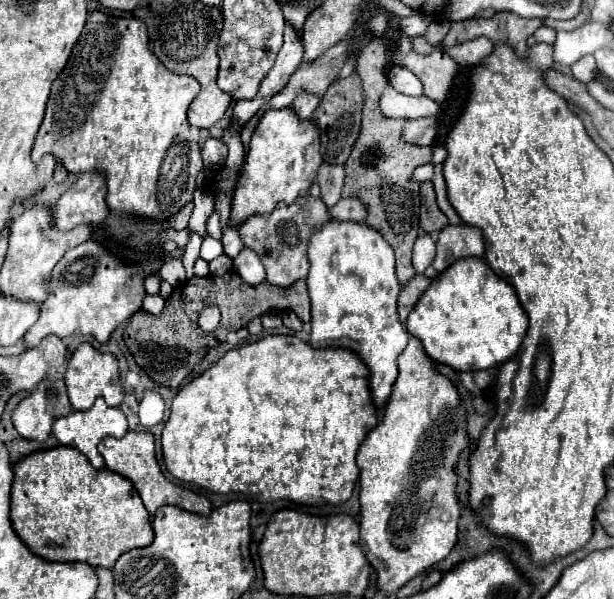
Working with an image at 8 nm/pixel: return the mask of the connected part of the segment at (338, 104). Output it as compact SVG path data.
M353 73L347 79L335 81L327 93L321 97L319 107L315 109L313 123L321 133L321 155L325 163L343 165L353 149L353 143L361 129L361 107L363 107L363 93L361 93L361 79Z

